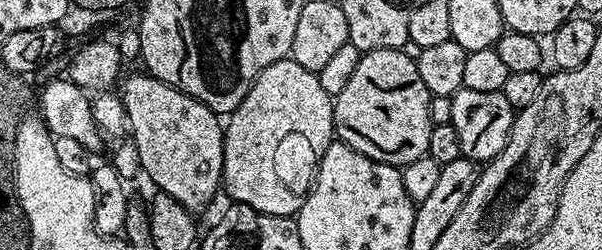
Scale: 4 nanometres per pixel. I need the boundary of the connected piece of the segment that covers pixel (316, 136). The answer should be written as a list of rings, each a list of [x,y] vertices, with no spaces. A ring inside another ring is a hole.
[[[290,57],[267,65],[251,85],[247,97],[228,116],[224,124],[225,144],[223,145],[223,191],[234,203],[251,205],[259,213],[268,215],[296,216],[305,204],[305,198],[313,190],[317,167],[330,143],[334,142],[333,99],[319,85],[315,72],[303,69]]]

